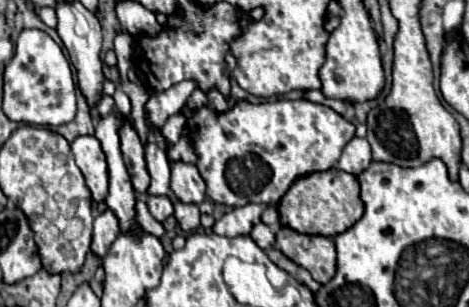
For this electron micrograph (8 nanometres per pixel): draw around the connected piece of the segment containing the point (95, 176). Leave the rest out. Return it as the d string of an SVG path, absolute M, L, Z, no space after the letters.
M77 137L71 143L75 163L81 169L87 189L95 203L101 203L107 197L107 163L101 151L101 143L95 137Z

